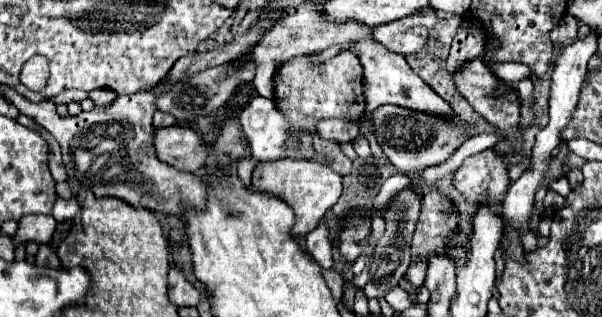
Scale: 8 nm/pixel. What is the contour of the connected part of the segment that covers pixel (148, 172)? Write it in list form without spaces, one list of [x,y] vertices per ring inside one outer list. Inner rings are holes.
[[[151,88],[139,94],[131,96],[117,96],[109,106],[103,108],[93,108],[89,112],[81,112],[77,116],[65,116],[61,118],[55,112],[53,102],[39,102],[31,104],[23,98],[19,98],[17,108],[33,118],[37,124],[41,124],[53,138],[59,140],[61,150],[63,150],[63,162],[69,174],[69,184],[73,190],[77,190],[81,184],[87,186],[95,196],[113,196],[119,198],[135,208],[149,208],[159,214],[181,214],[181,204],[187,202],[193,208],[203,208],[205,206],[205,194],[207,186],[203,180],[195,174],[175,170],[161,162],[155,156],[155,150],[151,146],[151,136],[153,136],[153,112],[155,108],[155,96],[159,96],[159,88]],[[107,124],[121,124],[121,132],[115,136],[121,146],[115,146],[115,154],[95,158],[89,166],[81,166],[75,162],[75,150],[85,148],[85,138],[97,134],[97,130],[105,130]]]

